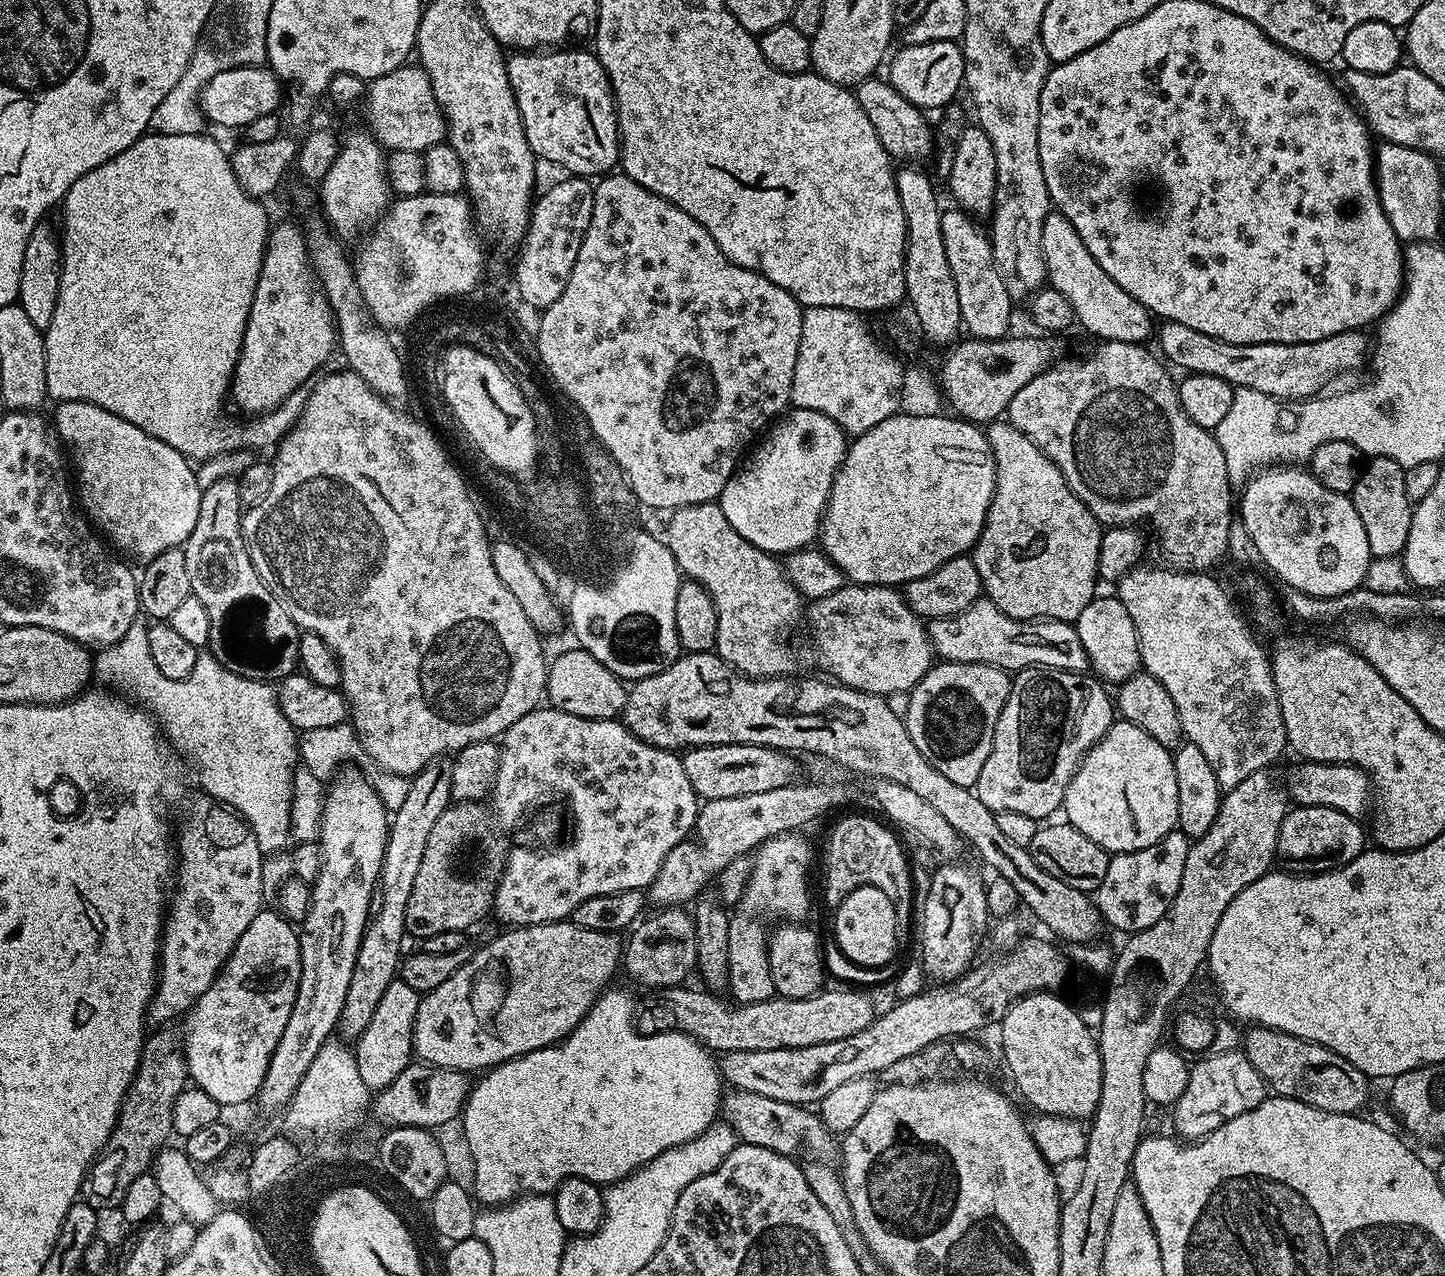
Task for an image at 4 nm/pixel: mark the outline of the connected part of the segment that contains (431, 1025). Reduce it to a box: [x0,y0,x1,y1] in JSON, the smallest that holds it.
[412,919,622,1074]

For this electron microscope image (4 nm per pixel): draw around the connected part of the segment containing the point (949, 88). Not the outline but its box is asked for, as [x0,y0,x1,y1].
[886,40,964,109]

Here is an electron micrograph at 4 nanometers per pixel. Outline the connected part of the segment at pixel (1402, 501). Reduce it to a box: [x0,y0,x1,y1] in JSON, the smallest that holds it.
[1351,457,1414,557]

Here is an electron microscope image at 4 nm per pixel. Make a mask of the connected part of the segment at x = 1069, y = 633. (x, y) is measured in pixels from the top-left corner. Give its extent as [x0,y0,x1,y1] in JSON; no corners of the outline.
[927,598,1090,674]

